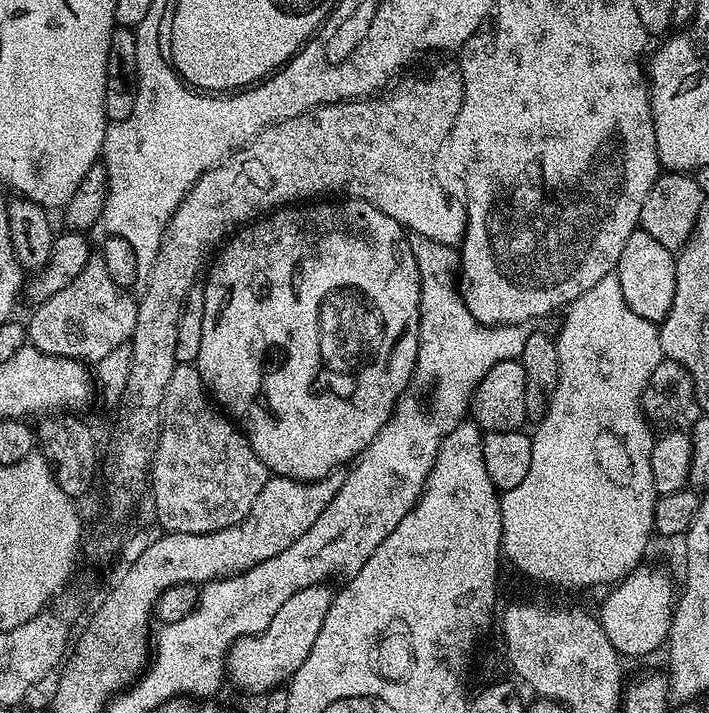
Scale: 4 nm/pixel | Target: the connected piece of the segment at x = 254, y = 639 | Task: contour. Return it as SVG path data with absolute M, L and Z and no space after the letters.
M327 583L306 586L306 590L298 590L298 594L286 598L286 603L282 605L282 610L270 618L270 626L261 632L259 636L244 636L241 640L235 640L232 647L228 649L226 657L226 676L229 681L233 680L240 688L245 688L248 692L260 692L267 694L273 688L281 687L292 675L306 662L314 642L318 639L318 630L322 630L322 622L326 622L326 614L330 610L333 589L328 589Z

